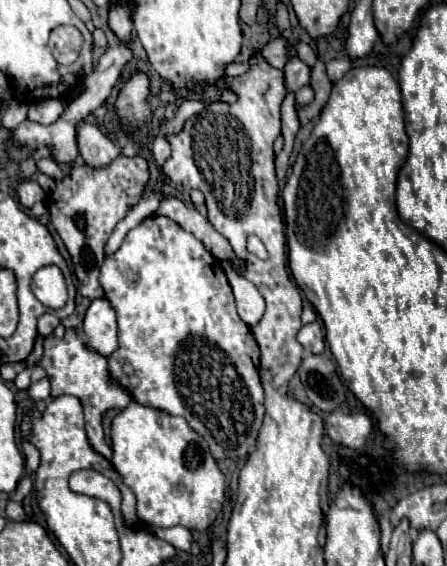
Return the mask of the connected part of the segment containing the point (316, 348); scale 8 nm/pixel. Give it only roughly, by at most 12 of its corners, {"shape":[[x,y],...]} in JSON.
{"shape":[[319,322],[305,324],[297,340],[305,352],[321,354],[325,336]]}

